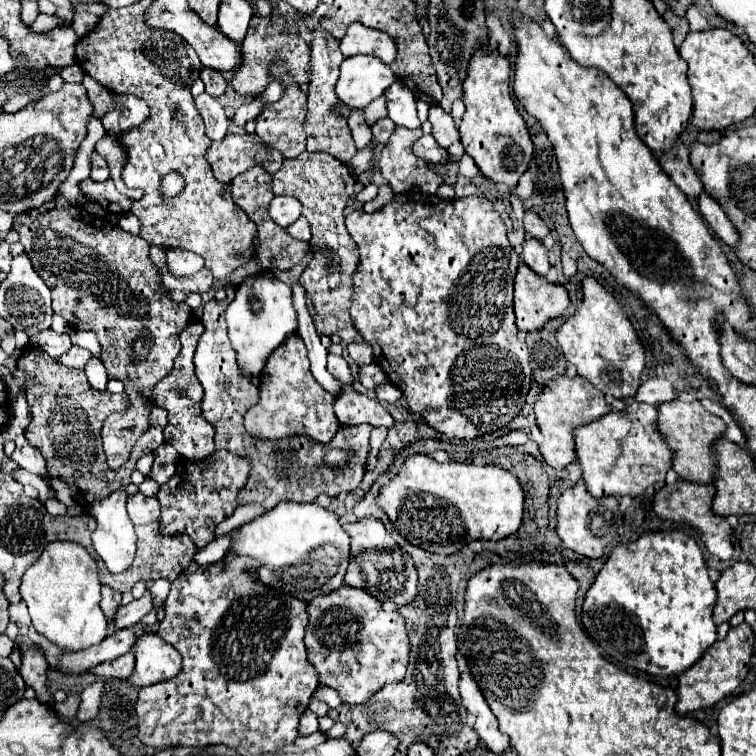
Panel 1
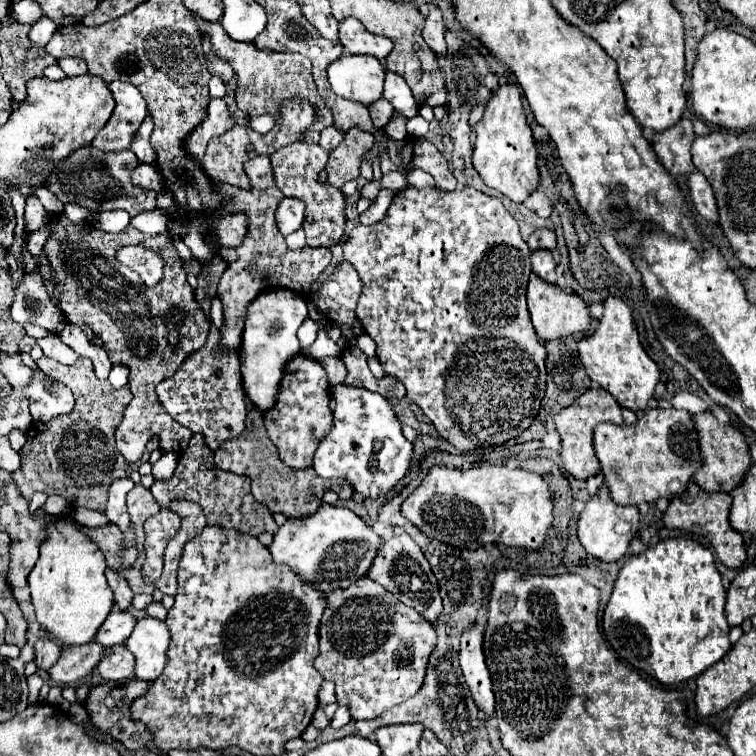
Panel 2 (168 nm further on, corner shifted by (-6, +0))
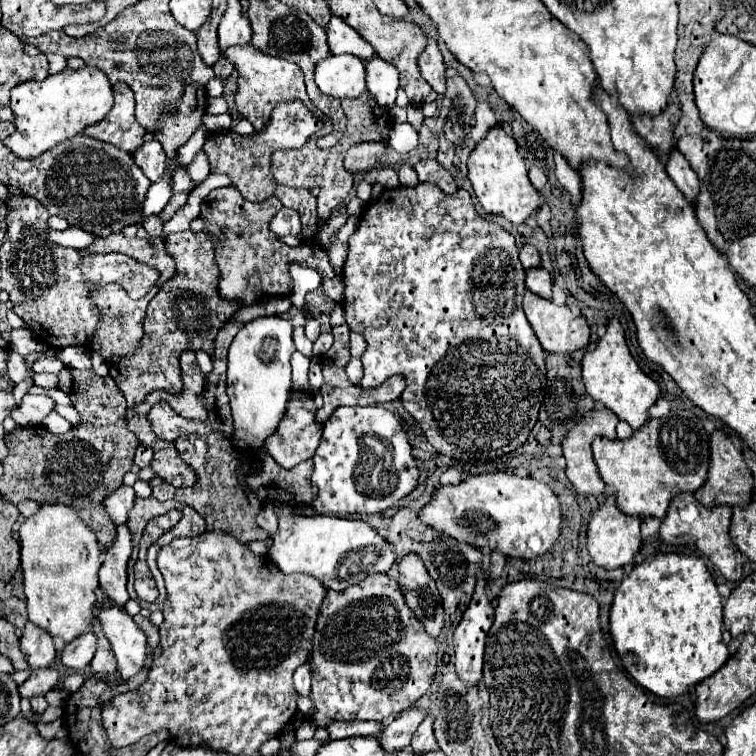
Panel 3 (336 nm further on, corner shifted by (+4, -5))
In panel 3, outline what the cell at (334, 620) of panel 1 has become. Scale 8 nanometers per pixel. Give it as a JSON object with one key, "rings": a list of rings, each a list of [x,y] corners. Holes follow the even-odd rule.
{"rings":[[[369,574],[363,582],[349,586],[341,592],[329,590],[317,618],[313,652],[311,652],[311,700],[315,704],[313,720],[325,726],[331,720],[373,720],[381,722],[389,716],[403,712],[407,706],[417,702],[435,674],[437,664],[437,642],[415,618],[413,610],[405,606],[397,580],[387,574]]]}

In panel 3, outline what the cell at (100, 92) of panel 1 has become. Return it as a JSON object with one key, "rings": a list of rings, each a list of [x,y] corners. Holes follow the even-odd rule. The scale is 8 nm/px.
{"rings":[[[115,84],[113,86],[115,104],[111,112],[97,124],[85,128],[85,134],[103,142],[109,142],[125,152],[133,152],[143,144],[145,130],[135,120],[135,100],[133,90],[127,84]]]}

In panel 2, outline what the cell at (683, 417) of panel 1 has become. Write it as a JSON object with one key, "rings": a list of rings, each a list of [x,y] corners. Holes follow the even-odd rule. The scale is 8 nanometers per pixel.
{"rings":[[[711,411],[695,415],[695,423],[699,429],[699,447],[703,453],[703,465],[695,473],[693,481],[703,491],[727,491],[727,493],[733,491],[735,485],[739,485],[739,481],[745,479],[747,469],[751,465],[751,457],[747,455],[749,445],[747,445],[745,437],[741,435],[741,431],[737,427],[719,423]]]}

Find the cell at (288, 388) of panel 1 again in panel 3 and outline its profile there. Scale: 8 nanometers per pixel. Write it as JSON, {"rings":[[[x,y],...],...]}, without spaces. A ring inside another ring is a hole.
{"rings":[[[293,390],[289,396],[289,406],[285,410],[285,416],[281,420],[281,426],[277,428],[275,434],[271,434],[265,440],[265,450],[269,452],[269,456],[283,468],[293,468],[303,460],[309,460],[317,446],[319,446],[319,438],[321,438],[321,430],[323,424],[315,420],[315,404],[313,404],[313,396],[309,392],[301,392],[301,390]]]}

